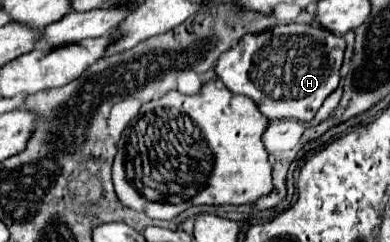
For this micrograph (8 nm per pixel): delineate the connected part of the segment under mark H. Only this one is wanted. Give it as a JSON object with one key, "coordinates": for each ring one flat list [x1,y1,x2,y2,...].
{"coordinates":[[284,24,274,26,268,32,246,34,232,50,226,50,216,62,216,74,236,94,244,94,256,102,260,112,268,120,276,118,296,118,310,122,322,102,338,88,340,84,340,66,344,60,346,40,330,30,324,30,320,24]]}

